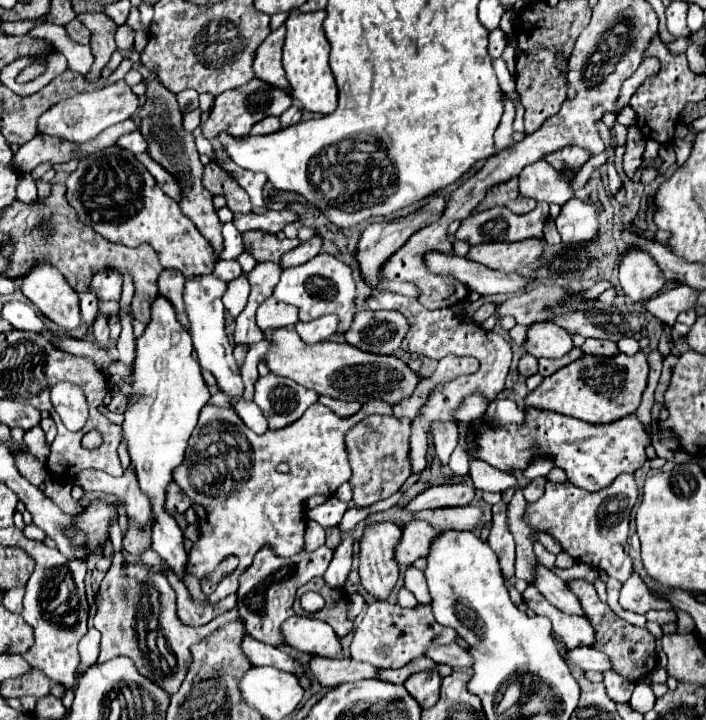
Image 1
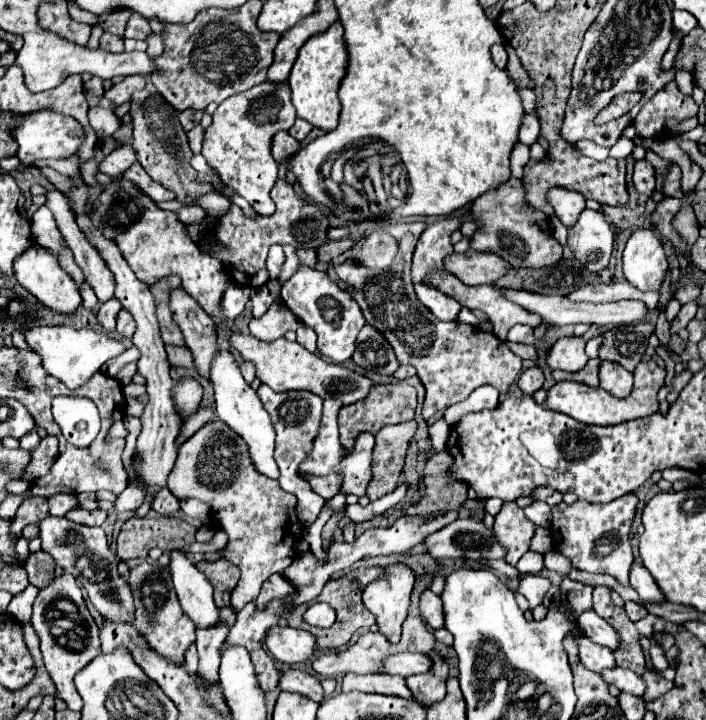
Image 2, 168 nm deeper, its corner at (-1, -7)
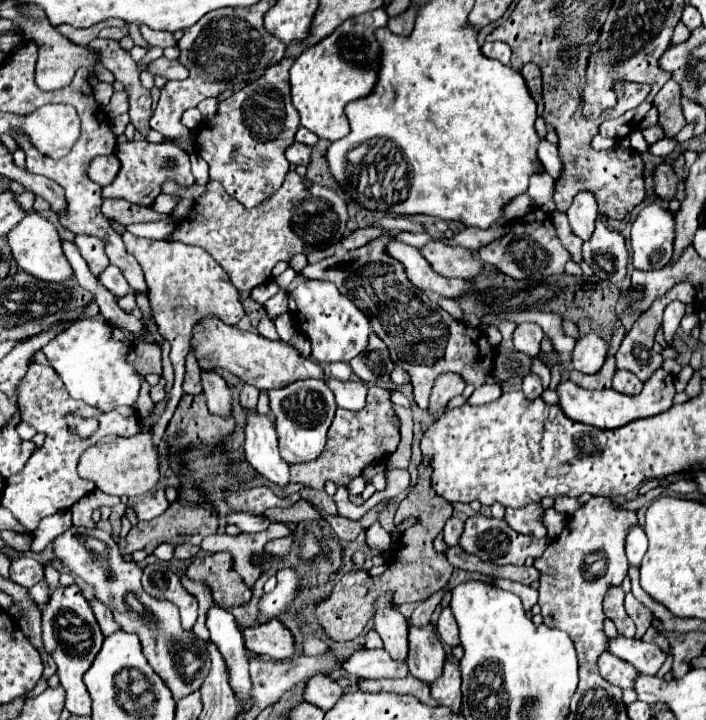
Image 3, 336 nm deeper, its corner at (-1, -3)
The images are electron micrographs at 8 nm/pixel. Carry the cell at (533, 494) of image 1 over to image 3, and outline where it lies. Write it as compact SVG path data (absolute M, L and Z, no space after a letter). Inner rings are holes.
M549 508L549 510L545 510L543 520L545 520L545 526L547 526L547 530L549 530L547 538L549 538L549 540L555 540L555 538L561 534L561 530L565 528L565 520L567 520L567 518L565 518L563 514L555 512L553 508Z

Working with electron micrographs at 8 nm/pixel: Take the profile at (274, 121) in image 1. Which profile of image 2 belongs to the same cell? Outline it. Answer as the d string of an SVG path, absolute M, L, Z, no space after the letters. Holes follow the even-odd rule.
M277 132L275 136L273 136L273 140L271 140L271 154L273 154L273 158L281 164L281 162L285 162L287 158L289 158L289 154L293 154L293 152L297 152L297 148L299 148L301 144L293 138L293 136L289 136L289 132Z

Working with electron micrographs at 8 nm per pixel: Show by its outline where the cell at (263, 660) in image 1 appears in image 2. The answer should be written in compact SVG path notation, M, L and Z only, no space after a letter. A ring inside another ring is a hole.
M283 670L279 672L279 688L289 692L299 692L315 702L323 700L321 684L315 676L303 672L303 670Z

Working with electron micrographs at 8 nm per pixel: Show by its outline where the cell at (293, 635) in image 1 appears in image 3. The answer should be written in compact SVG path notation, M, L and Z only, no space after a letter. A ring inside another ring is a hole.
M277 620L255 624L243 630L245 648L257 656L269 656L273 660L287 660L295 654L295 642L291 632Z

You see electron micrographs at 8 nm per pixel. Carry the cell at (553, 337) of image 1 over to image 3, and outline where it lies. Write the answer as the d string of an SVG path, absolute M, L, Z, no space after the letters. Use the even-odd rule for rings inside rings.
M587 334L577 340L573 350L573 368L583 374L595 374L607 360L609 342L605 342L597 334Z

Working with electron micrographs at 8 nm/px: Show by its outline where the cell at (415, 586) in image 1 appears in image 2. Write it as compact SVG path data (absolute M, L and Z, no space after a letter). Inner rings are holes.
M423 590L419 596L419 612L431 628L443 626L443 612L441 612L441 598L431 590Z

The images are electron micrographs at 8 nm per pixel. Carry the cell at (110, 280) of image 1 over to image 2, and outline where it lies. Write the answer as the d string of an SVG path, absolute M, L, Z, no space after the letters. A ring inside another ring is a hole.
M49 190L47 192L47 208L53 212L55 222L59 226L59 232L63 234L67 246L71 248L77 266L83 270L85 280L91 284L99 302L103 304L115 292L113 272L109 272L109 268L105 266L105 260L93 250L93 246L81 234L81 230L75 222L75 216L73 216L71 208L67 206L61 190Z

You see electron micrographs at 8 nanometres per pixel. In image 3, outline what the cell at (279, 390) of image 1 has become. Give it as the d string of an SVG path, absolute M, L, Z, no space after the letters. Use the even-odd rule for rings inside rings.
M311 378L311 380L293 382L285 388L269 392L269 400L271 400L271 412L275 416L281 458L289 464L315 460L325 450L327 430L337 410L335 396L329 390L329 386L325 384L325 380Z

